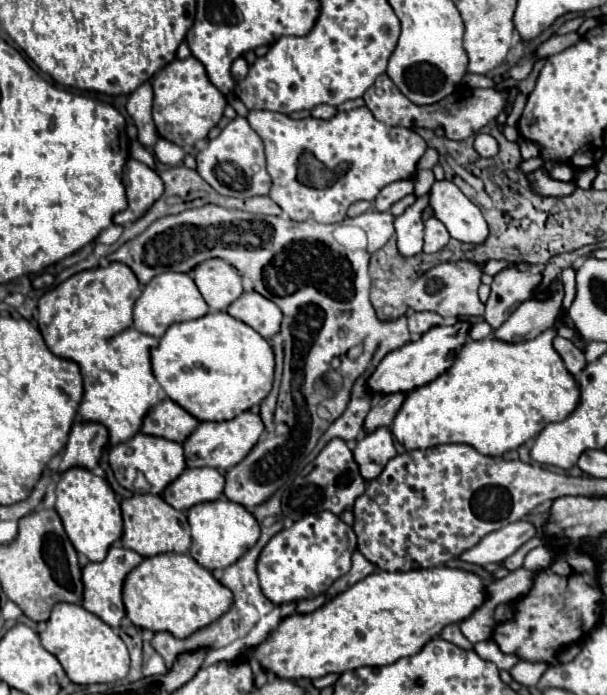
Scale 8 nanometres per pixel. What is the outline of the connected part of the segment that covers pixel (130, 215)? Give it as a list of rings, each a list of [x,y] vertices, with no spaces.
[[[127,161],[127,167],[129,167],[129,171],[127,171],[127,201],[129,201],[129,207],[113,217],[115,225],[133,223],[163,193],[163,181],[151,167],[147,167],[141,161]]]

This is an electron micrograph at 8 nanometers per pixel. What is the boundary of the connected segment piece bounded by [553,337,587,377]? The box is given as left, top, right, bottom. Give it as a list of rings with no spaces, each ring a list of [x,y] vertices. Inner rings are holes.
[[[555,337],[553,347],[555,347],[555,351],[561,355],[561,359],[563,359],[563,363],[565,363],[567,371],[569,371],[573,377],[577,377],[577,375],[583,371],[583,367],[587,365],[583,351],[581,351],[581,349],[577,349],[569,339]]]

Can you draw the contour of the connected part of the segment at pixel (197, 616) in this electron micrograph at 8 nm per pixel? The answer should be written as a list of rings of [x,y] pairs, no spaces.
[[[163,553],[145,557],[141,565],[125,577],[123,601],[125,613],[133,625],[149,631],[169,631],[175,637],[187,637],[223,615],[233,603],[233,593],[191,555]]]

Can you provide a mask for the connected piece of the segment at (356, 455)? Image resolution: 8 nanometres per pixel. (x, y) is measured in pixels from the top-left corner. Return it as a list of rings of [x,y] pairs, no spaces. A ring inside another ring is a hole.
[[[379,427],[377,431],[365,435],[357,441],[353,449],[353,459],[359,465],[359,473],[365,481],[373,481],[379,477],[389,459],[397,455],[393,445],[393,435],[387,427]]]

